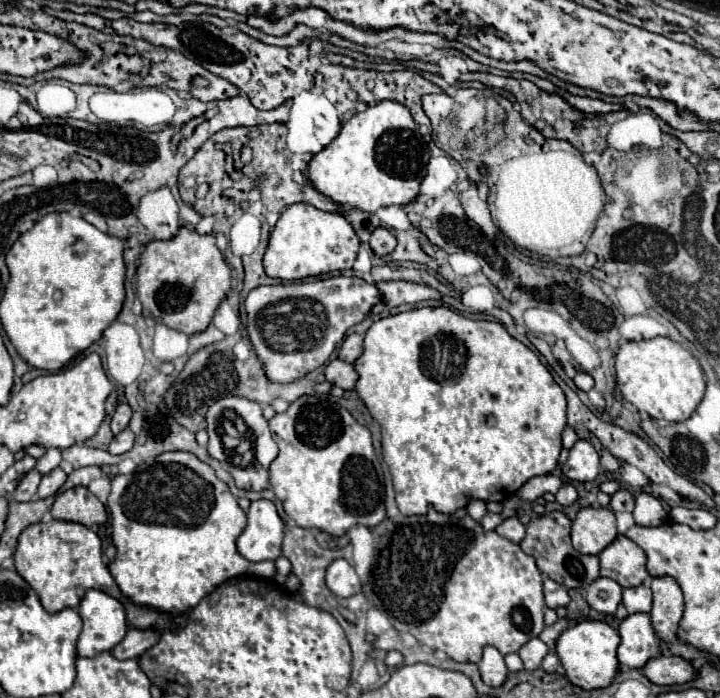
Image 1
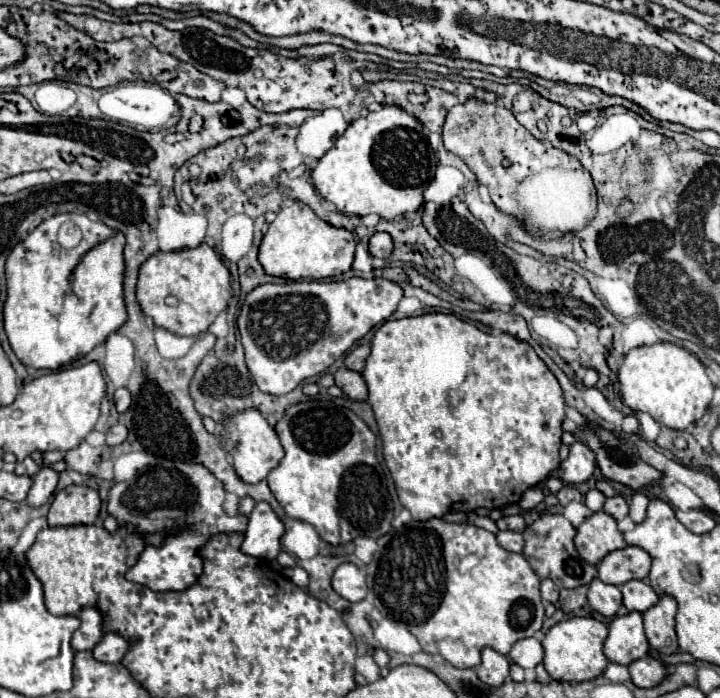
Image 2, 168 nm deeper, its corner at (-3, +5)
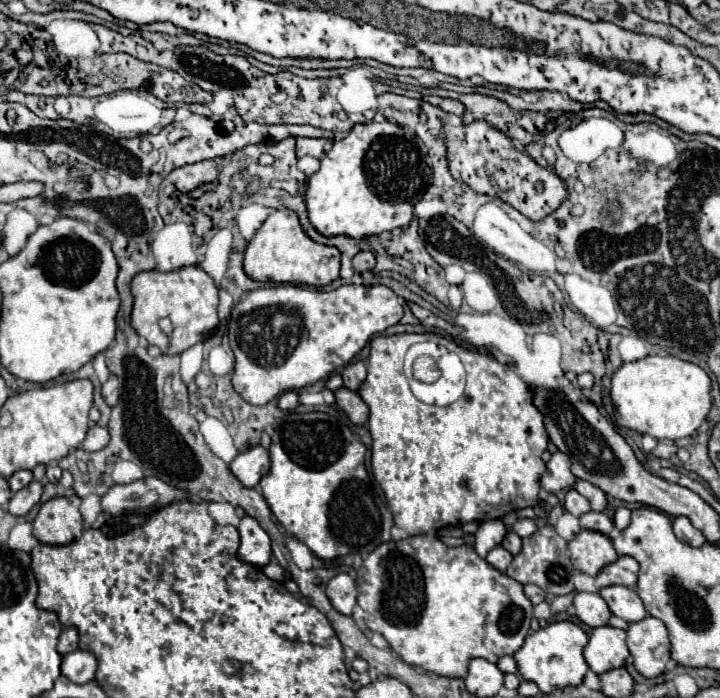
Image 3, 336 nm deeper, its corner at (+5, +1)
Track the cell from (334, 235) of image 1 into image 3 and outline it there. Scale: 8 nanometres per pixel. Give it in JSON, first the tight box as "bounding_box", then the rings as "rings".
{"bounding_box":[244,208,340,286],"rings":[[[280,208],[272,212],[256,236],[248,242],[244,254],[244,272],[254,280],[270,280],[278,284],[302,284],[302,286],[326,286],[340,274],[340,250],[336,246],[318,244],[302,230],[298,216]]]}

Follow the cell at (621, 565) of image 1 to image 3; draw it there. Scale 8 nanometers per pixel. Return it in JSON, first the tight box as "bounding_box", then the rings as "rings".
{"bounding_box":[596,556,638,588],"rings":[[[620,556],[616,562],[604,566],[596,576],[598,588],[606,588],[612,584],[636,588],[636,582],[638,582],[638,562],[632,556]]]}

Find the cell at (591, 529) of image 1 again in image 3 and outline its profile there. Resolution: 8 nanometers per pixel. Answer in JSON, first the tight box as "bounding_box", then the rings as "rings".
{"bounding_box":[568,530,618,576],"rings":[[[580,530],[568,542],[568,552],[574,568],[590,576],[596,576],[606,564],[618,560],[612,540],[594,530]]]}

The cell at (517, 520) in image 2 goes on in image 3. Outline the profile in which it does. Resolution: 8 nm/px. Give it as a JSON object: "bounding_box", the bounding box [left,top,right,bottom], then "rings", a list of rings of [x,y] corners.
{"bounding_box":[502,530,522,554],"rings":[[[506,530],[506,536],[504,536],[504,540],[502,540],[502,546],[504,546],[508,552],[518,554],[518,552],[522,550],[522,540],[520,540],[520,536],[518,536],[514,530]]]}

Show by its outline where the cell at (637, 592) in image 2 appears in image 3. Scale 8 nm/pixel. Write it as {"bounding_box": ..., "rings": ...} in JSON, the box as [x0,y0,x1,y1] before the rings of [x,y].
{"bounding_box":[600,586,646,622],"rings":[[[608,586],[600,590],[600,596],[606,600],[612,614],[624,618],[626,622],[638,622],[646,616],[640,596],[628,586]]]}

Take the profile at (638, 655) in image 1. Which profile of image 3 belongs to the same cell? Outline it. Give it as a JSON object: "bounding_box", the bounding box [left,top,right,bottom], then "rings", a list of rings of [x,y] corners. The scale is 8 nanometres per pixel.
{"bounding_box":[584,626,630,674],"rings":[[[614,626],[594,628],[590,640],[584,648],[584,658],[596,674],[604,674],[612,668],[620,668],[630,658],[630,650],[626,644],[626,630]]]}

